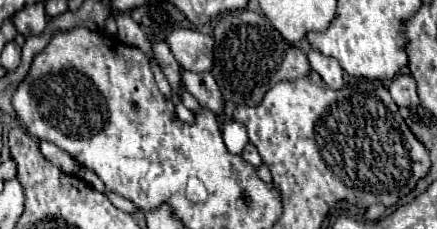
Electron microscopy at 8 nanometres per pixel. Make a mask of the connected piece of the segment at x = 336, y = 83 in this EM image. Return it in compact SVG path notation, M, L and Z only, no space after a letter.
M310 47L308 49L308 61L310 61L310 67L324 79L324 83L332 89L340 89L344 85L344 75L342 75L342 67L338 65L336 59L332 57L326 57L322 55L318 49Z

